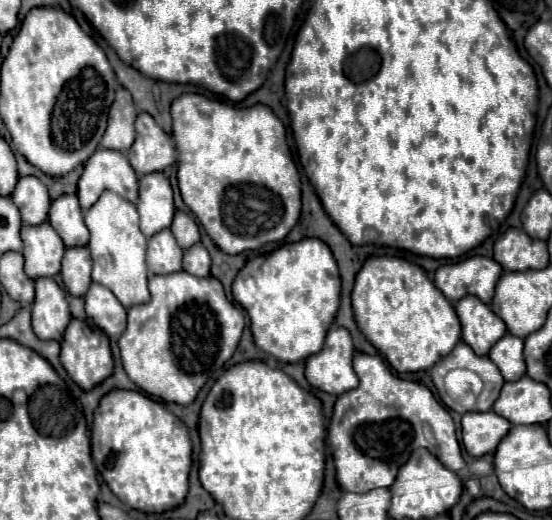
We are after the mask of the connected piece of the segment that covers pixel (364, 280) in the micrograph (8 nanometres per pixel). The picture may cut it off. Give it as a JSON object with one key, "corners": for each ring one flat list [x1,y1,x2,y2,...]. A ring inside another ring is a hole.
{"corners":[[369,257,355,277,351,303,361,333,399,373,431,369,461,339,461,325,451,303,419,265,401,257]]}

